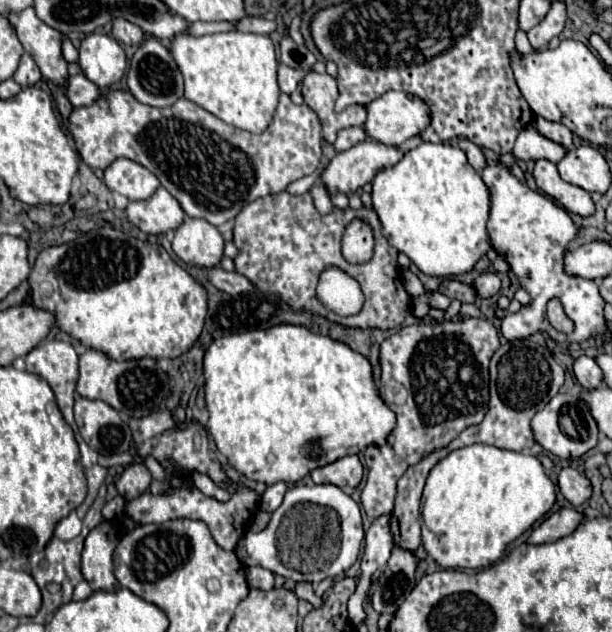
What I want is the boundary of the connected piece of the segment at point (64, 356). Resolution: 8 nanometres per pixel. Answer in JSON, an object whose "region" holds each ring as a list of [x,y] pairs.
{"region":[[[61,339],[47,341],[45,345],[31,349],[25,363],[29,373],[35,373],[49,383],[65,421],[77,431],[73,421],[73,406],[79,367],[73,345]]]}

